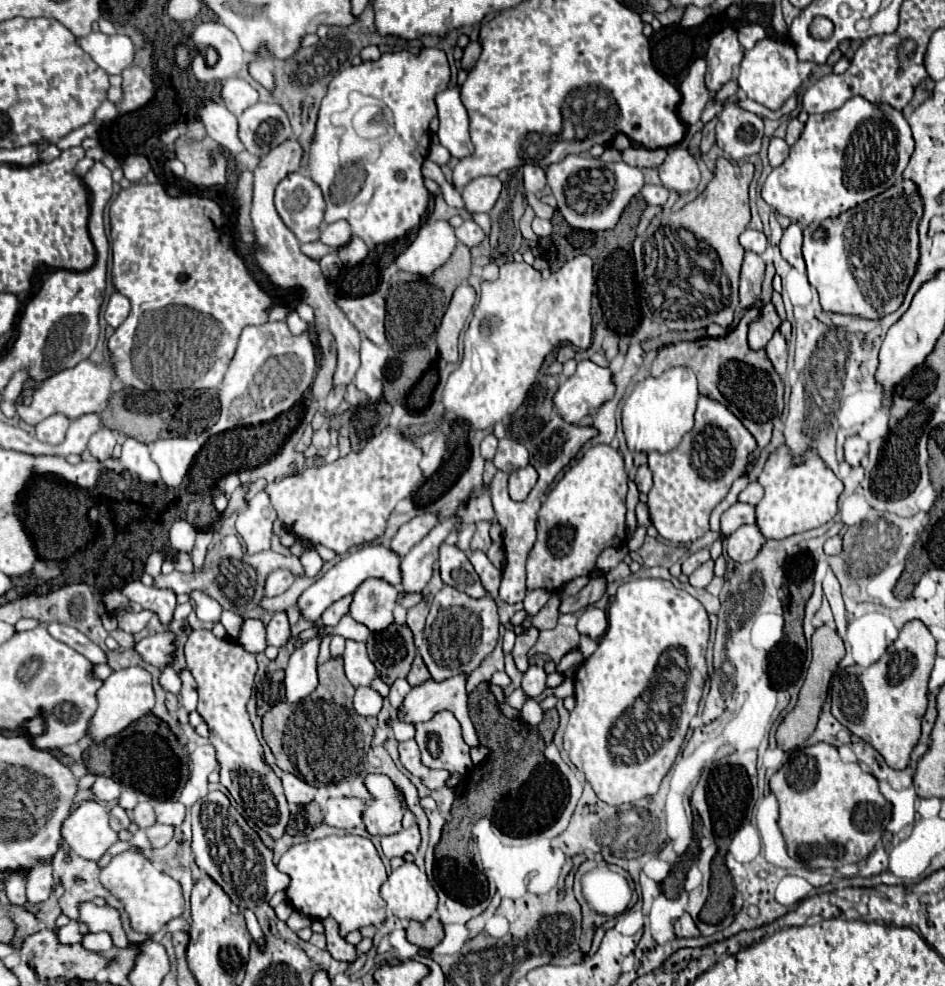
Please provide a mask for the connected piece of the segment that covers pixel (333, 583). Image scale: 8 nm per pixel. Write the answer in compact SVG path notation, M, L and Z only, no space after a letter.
M365 545L359 551L349 553L339 563L335 563L319 581L315 581L311 587L307 587L303 591L303 595L297 599L297 607L299 607L301 617L305 621L317 621L321 617L321 613L331 603L335 603L337 599L341 599L345 595L351 595L359 587L359 583L363 583L369 577L379 577L379 579L389 581L391 585L399 585L401 583L399 557L393 551L389 551L387 547L383 547L383 545Z

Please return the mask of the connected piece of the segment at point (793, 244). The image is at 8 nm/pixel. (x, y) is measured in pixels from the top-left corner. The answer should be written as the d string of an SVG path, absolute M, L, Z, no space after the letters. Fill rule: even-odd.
M791 223L781 237L779 249L781 255L787 263L791 263L797 271L805 271L805 263L803 263L803 255L801 255L801 241L803 241L803 233L801 227L797 223Z

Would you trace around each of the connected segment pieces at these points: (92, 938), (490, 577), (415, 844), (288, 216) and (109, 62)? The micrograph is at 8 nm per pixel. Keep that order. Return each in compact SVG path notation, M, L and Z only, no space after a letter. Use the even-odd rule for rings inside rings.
M87 933L81 941L81 945L87 949L87 951L95 951L95 953L101 953L101 951L107 951L113 947L113 941L107 933Z
M473 551L469 561L475 567L487 595L491 599L497 599L497 591L499 591L499 583L501 583L501 571L493 567L493 563L487 559L487 555L483 551Z
M411 825L409 829L403 829L395 835L381 837L381 847L387 859L391 857L403 857L405 853L417 853L421 844L420 830L417 825Z
M289 173L275 191L275 207L283 223L295 233L301 243L319 241L319 227L323 223L325 199L317 183L301 173Z
M93 31L79 39L83 51L91 55L91 59L109 75L121 75L133 61L133 43L125 35L105 35L101 31Z

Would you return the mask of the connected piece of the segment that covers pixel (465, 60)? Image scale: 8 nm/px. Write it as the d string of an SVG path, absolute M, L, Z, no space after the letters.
M477 41L470 42L463 50L463 57L460 61L461 69L465 71L470 71L477 62L480 53L481 46L479 45L479 43Z

